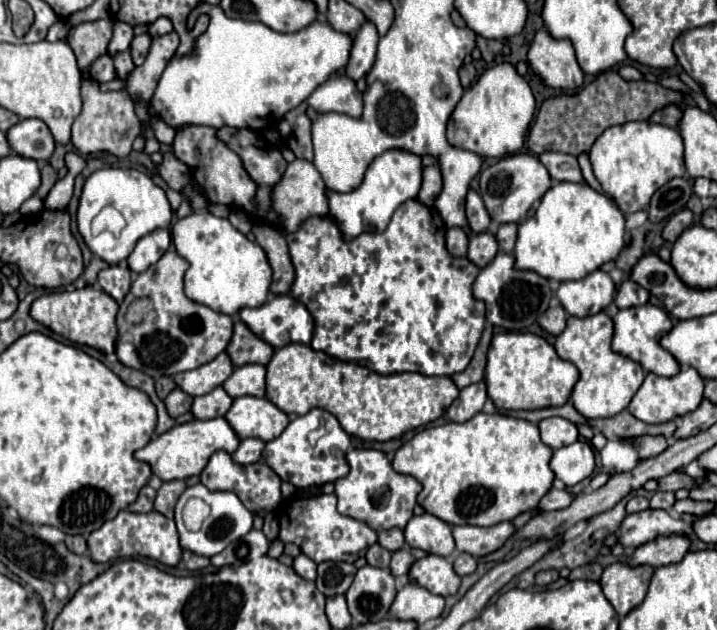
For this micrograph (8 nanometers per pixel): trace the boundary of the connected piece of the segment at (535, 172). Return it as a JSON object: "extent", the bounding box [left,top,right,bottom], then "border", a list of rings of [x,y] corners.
{"extent":[479,154,551,224],"border":[[[513,154],[501,158],[497,164],[487,166],[479,178],[479,194],[483,204],[497,224],[519,222],[531,208],[535,200],[539,200],[551,188],[551,176],[545,166],[533,154]]]}

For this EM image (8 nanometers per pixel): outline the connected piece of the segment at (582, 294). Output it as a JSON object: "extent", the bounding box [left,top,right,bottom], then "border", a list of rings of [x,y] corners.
{"extent":[555,270,615,318],"border":[[[595,270],[581,280],[561,282],[555,296],[569,316],[585,318],[603,312],[613,302],[615,284],[607,272]]]}

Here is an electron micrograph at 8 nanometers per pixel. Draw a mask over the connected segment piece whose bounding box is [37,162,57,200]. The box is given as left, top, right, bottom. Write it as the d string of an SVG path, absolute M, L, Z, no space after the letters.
M45 162L45 164L41 166L41 186L39 186L39 190L37 190L37 196L45 200L45 196L49 194L51 186L53 186L55 182L57 182L57 172L53 170L51 164Z

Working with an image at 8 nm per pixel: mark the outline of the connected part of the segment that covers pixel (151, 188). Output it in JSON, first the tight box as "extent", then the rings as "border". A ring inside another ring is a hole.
{"extent":[77,168,171,264],"border":[[[103,168],[103,170],[95,170],[93,174],[89,174],[85,178],[83,184],[83,192],[79,198],[79,210],[77,210],[77,228],[79,234],[83,236],[87,248],[99,256],[101,260],[105,260],[107,264],[117,264],[121,260],[125,260],[131,250],[135,248],[137,240],[147,236],[149,232],[157,230],[157,228],[169,228],[171,226],[171,206],[169,200],[165,196],[165,192],[143,172],[133,170],[133,168]],[[103,206],[115,206],[127,220],[127,226],[123,228],[123,232],[115,238],[101,238],[101,236],[91,236],[91,220],[101,212]]]}

